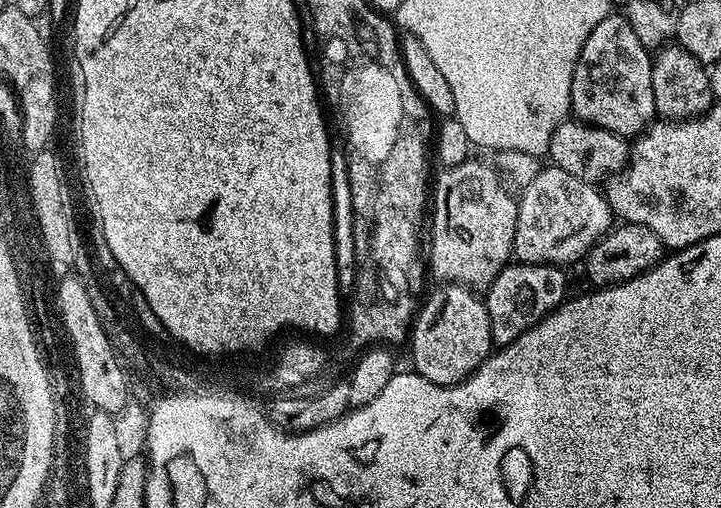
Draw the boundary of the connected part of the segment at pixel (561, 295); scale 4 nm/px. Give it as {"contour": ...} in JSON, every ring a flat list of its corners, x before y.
{"contour":[[509,263,494,278,486,290,486,303,490,318,490,334,493,345,513,344,526,330,530,330,540,319,553,312,565,299,565,269,551,264]]}

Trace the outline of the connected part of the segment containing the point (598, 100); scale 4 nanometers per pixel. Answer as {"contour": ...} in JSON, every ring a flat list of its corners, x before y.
{"contour":[[623,15,603,16,589,28,588,37,579,47,570,86,570,112,586,124,610,130,618,136,635,138,658,116,651,86,654,56]]}

